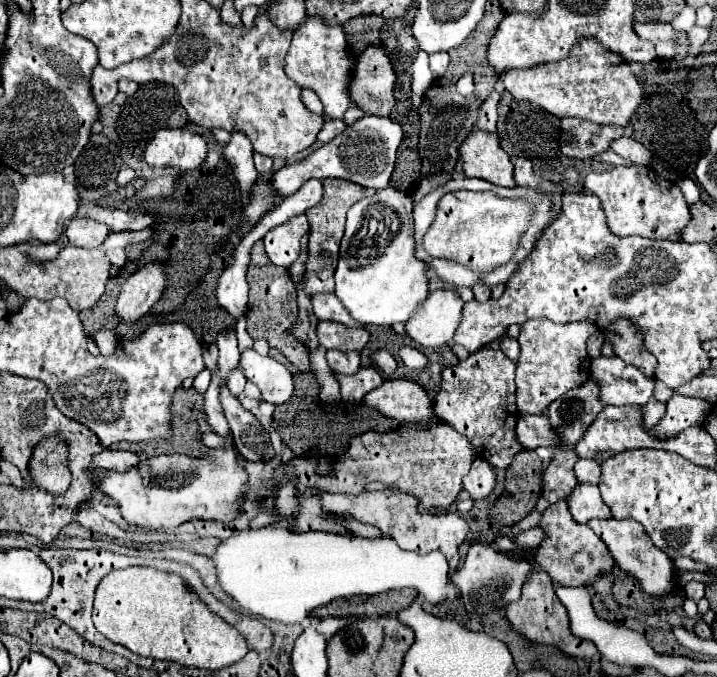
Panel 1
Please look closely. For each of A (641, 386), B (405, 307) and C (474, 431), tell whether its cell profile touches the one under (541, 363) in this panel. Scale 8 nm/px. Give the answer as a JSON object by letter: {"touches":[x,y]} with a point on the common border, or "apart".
{"A":{"touches":[589,368]},"B":"apart","C":{"touches":[515,390]}}

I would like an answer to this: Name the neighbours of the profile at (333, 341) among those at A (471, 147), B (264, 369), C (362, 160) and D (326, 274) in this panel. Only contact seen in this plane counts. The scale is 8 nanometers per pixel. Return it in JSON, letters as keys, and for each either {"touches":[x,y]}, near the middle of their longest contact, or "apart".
{"A":"apart","B":"apart","C":"apart","D":"apart"}

